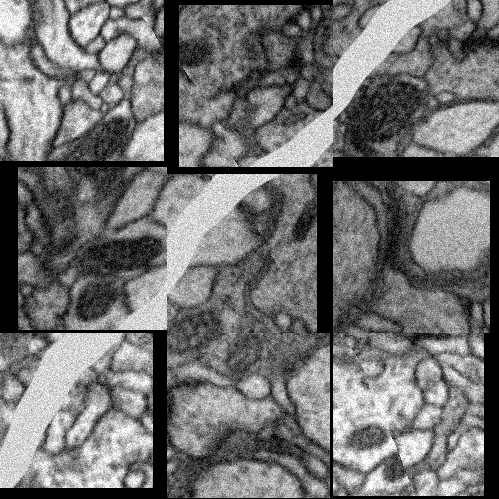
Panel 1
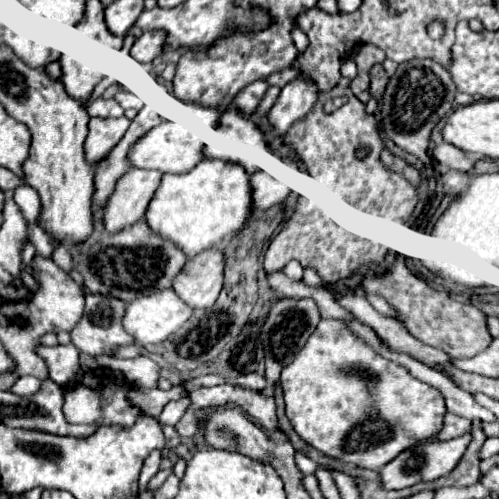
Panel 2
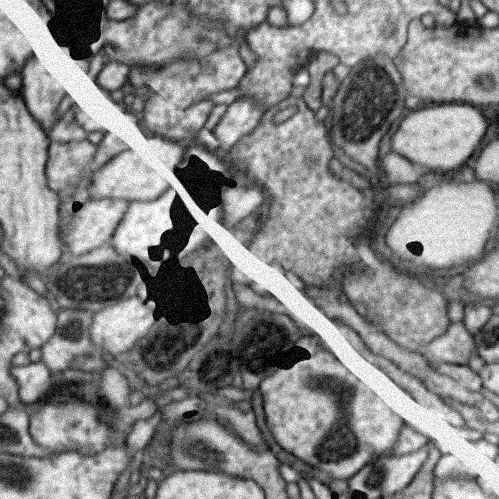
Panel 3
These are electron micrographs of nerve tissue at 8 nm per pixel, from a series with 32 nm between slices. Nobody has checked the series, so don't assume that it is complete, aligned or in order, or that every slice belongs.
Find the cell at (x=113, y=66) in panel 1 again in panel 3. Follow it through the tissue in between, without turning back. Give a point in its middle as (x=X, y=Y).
(x=115, y=76)

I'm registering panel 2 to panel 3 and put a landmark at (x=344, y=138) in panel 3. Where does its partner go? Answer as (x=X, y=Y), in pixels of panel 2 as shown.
(x=393, y=131)

